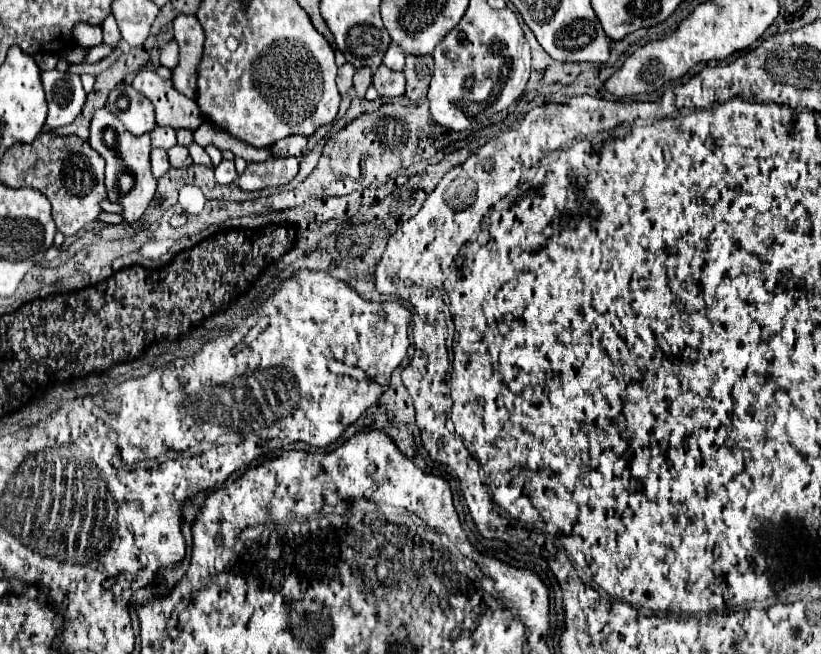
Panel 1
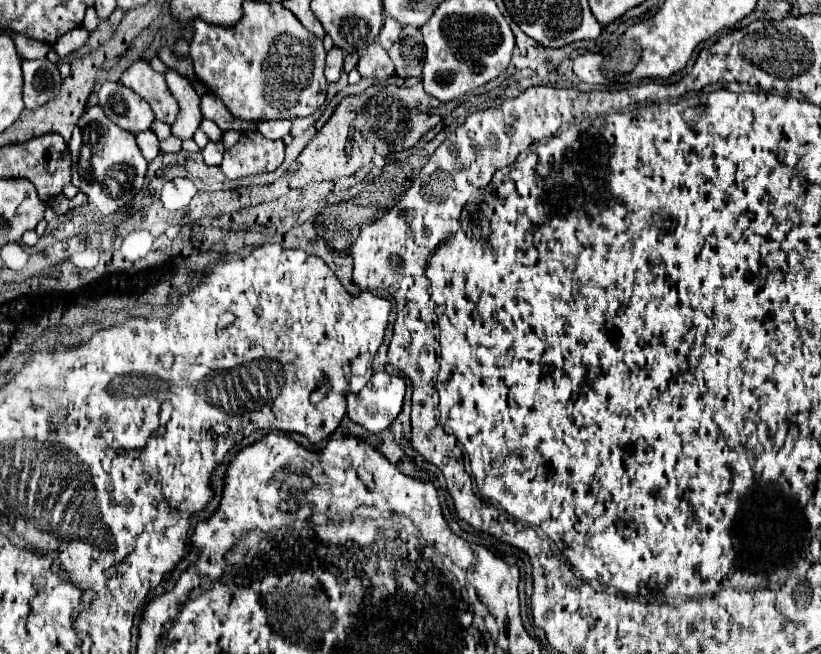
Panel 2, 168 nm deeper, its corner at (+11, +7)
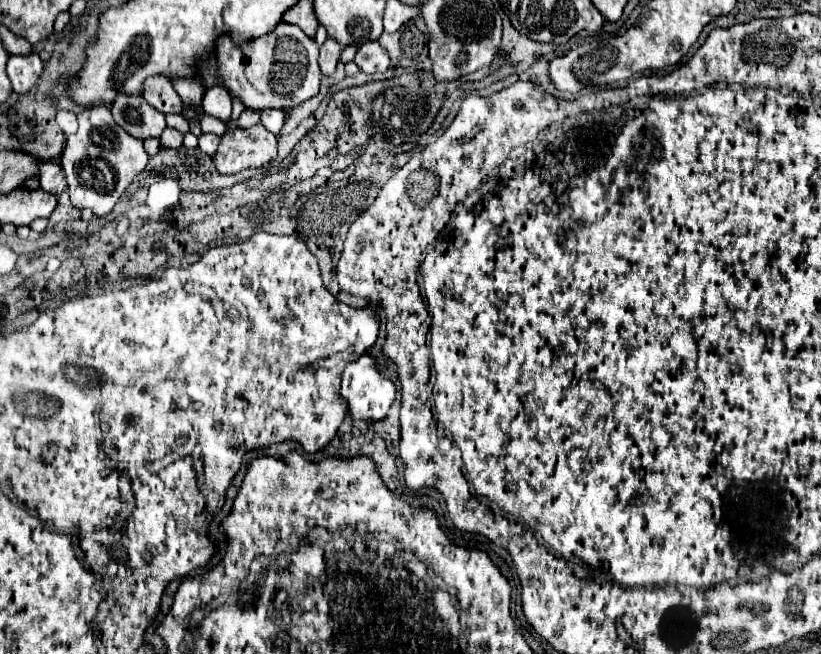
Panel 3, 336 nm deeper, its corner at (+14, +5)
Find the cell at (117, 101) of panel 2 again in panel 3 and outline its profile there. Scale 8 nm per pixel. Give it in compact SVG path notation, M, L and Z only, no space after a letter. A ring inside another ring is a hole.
M116 94L110 112L116 124L138 140L160 138L162 130L166 128L164 114L160 114L154 106L148 106L148 102L144 102L140 96Z

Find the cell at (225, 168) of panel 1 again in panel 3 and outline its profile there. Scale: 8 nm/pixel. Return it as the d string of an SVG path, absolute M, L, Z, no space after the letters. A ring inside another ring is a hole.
M202 134L200 138L198 138L198 146L200 146L200 150L204 152L204 154L208 154L208 156L214 156L216 154L216 150L218 150L218 144L220 144L220 136L216 136L216 134Z

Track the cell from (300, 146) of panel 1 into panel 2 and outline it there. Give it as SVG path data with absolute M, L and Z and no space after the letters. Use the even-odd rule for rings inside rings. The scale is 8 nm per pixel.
M261 120L257 128L265 138L279 140L279 138L285 138L285 134L289 134L291 120Z

